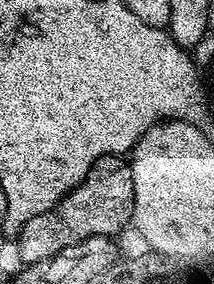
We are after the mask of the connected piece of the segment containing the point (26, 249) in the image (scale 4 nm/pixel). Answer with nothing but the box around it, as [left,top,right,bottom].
[18,156,135,265]

